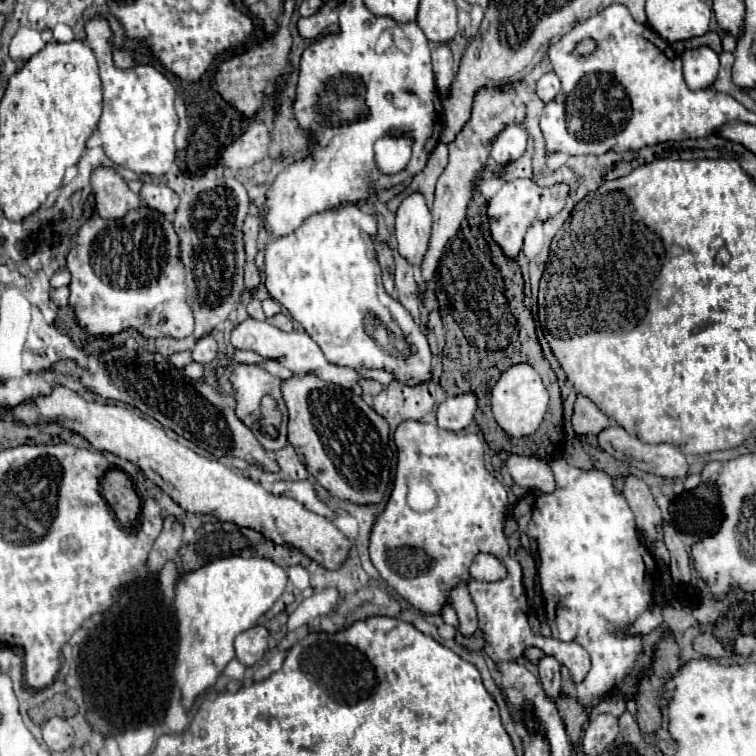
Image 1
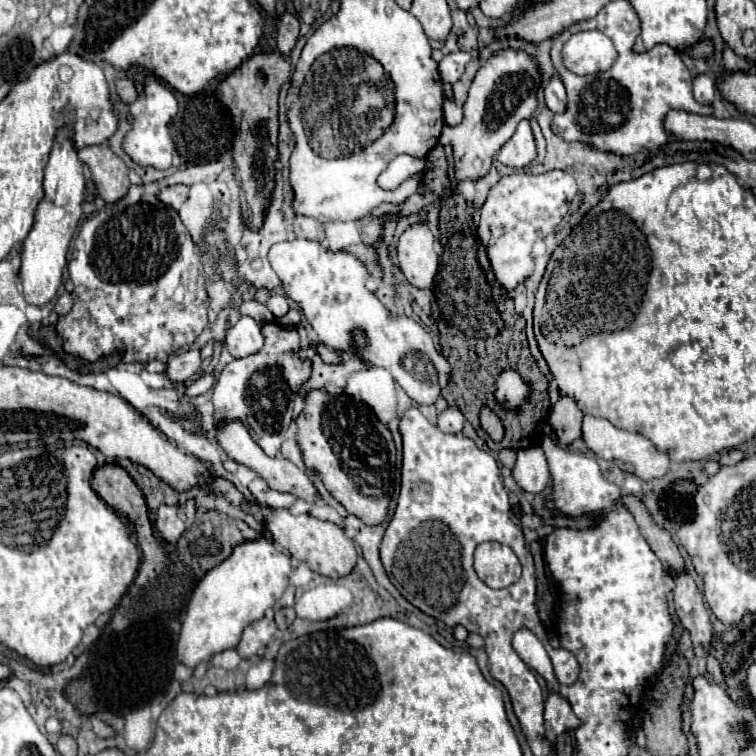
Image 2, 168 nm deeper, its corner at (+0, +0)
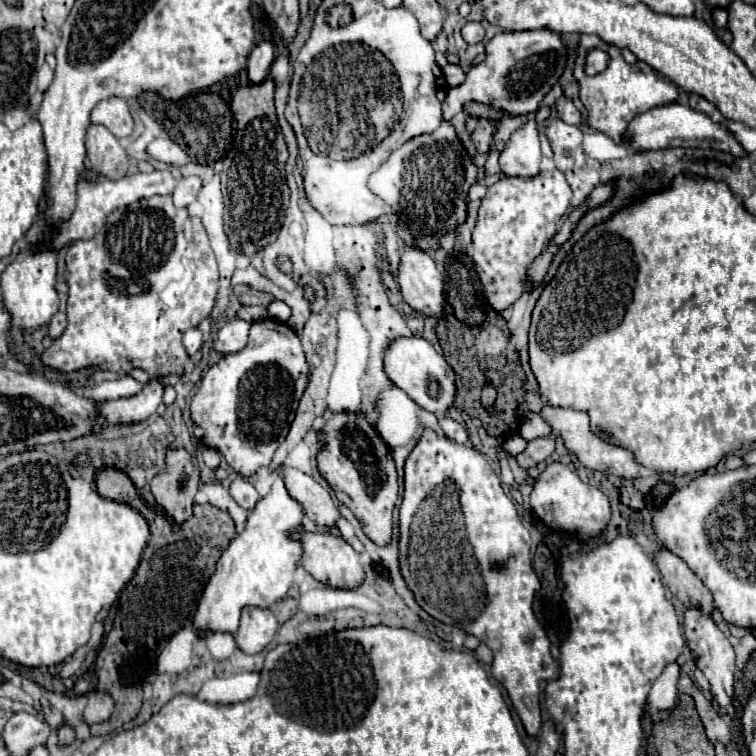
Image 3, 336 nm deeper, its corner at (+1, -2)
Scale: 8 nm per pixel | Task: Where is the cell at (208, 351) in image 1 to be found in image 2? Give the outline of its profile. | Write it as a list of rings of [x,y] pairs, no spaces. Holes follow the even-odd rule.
[[[187,350],[179,356],[171,356],[165,368],[165,376],[173,382],[187,382],[193,374],[199,372],[201,356],[199,350]]]

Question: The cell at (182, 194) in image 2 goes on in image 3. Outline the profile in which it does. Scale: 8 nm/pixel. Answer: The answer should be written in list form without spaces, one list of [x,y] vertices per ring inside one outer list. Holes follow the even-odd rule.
[[[196,176],[182,178],[182,180],[178,182],[178,186],[176,186],[176,190],[172,192],[172,200],[174,200],[174,204],[176,204],[178,208],[188,206],[188,204],[196,198],[196,194],[198,194],[200,188],[202,188],[200,178],[196,178]]]

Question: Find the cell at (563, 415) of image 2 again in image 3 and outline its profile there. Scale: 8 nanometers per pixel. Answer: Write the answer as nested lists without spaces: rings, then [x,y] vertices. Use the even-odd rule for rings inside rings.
[[[550,434],[550,436],[544,436],[544,438],[534,438],[528,442],[528,448],[518,454],[518,464],[522,468],[532,468],[536,466],[538,462],[544,462],[556,448],[556,436]]]

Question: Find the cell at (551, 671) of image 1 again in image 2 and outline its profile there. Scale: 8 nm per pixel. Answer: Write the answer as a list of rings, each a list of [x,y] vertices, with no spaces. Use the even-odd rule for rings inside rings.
[[[551,692],[545,702],[545,736],[551,744],[555,744],[557,736],[565,730],[573,730],[579,726],[579,718],[573,714],[569,702],[559,694]]]

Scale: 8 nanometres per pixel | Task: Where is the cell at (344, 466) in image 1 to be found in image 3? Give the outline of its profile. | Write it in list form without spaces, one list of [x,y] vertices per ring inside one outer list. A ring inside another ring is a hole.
[[[340,412],[332,414],[318,430],[318,444],[316,464],[322,478],[334,488],[336,498],[354,512],[364,534],[376,544],[386,544],[392,538],[392,512],[398,498],[396,466],[386,442],[368,424],[364,414]]]

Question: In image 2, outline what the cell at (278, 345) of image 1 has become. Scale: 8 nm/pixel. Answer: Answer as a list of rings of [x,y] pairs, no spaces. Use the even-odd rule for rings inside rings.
[[[241,316],[239,322],[227,330],[225,346],[233,358],[245,358],[257,352],[263,346],[261,326],[253,318]]]

